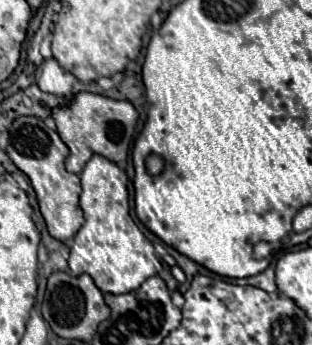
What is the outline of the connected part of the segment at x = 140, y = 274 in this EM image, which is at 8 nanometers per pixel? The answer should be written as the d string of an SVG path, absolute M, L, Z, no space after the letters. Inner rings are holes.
M94 154L84 166L80 180L80 208L84 210L86 222L74 236L74 246L70 248L68 264L72 274L90 274L94 284L108 294L126 294L138 290L146 278L158 274L158 266L162 264L154 256L154 246L150 244L150 240L130 218L126 172L104 156Z

